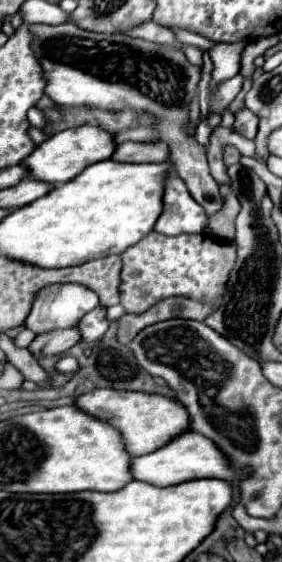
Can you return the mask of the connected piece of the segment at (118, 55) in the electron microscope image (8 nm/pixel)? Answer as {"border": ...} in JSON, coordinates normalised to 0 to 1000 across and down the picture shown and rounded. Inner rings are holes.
{"border":[[[113,43],[113,89],[128,103],[149,110],[163,160],[156,167],[177,171],[199,185],[234,189],[355,189],[376,196],[426,196],[426,192],[482,192],[482,196],[525,196],[560,210],[560,238],[567,249],[582,249],[603,267],[617,270],[617,299],[631,313],[652,320],[674,349],[723,370],[730,384],[766,381],[794,363],[787,349],[773,342],[773,327],[752,317],[730,288],[730,267],[688,253],[681,242],[660,242],[645,235],[645,224],[667,217],[667,185],[681,171],[695,167],[695,153],[709,146],[709,121],[681,117],[652,93],[617,82],[574,82],[496,68],[454,68],[440,60],[355,60],[355,57],[312,57],[270,43]]]}

